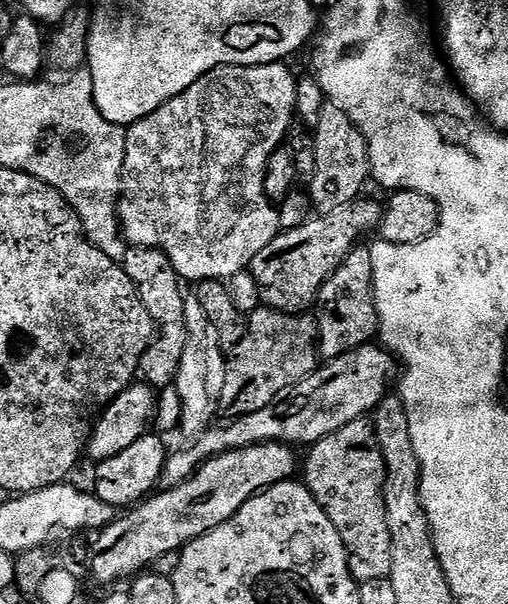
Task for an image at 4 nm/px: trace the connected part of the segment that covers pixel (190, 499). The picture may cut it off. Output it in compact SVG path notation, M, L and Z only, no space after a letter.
M257 442L254 446L246 446L245 448L237 448L236 450L230 450L224 454L218 454L215 458L211 458L208 462L203 463L198 470L195 471L195 475L189 480L185 480L177 488L172 490L160 489L158 492L152 493L150 497L139 503L138 506L134 507L130 512L124 516L116 517L115 521L111 525L105 527L105 529L98 535L99 538L95 542L95 555L89 559L89 574L90 577L93 576L99 582L115 582L111 584L119 584L122 578L127 578L126 580L131 580L136 577L140 572L146 571L151 568L159 557L165 556L167 552L180 551L183 549L187 543L192 542L195 538L200 538L205 536L205 532L210 530L216 530L221 524L225 524L225 520L229 520L235 513L237 513L244 504L247 503L249 499L255 494L261 493L261 491L266 490L268 486L275 486L278 482L286 482L288 480L294 479L297 474L297 462L295 466L295 454L290 445L286 442Z

